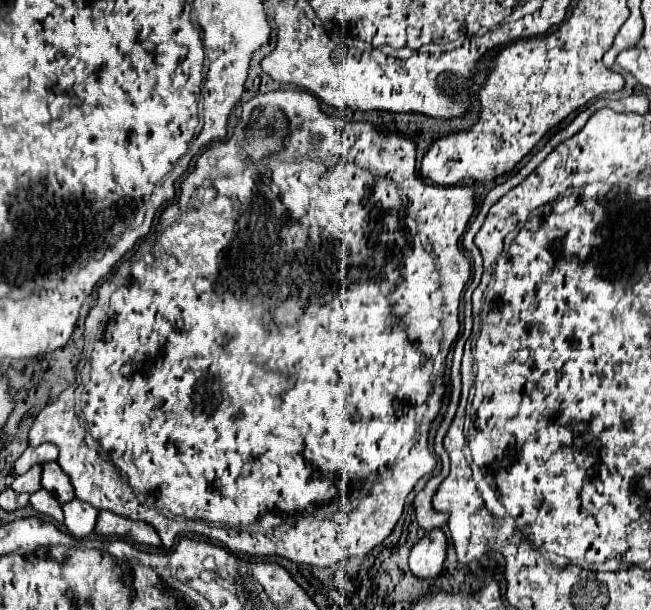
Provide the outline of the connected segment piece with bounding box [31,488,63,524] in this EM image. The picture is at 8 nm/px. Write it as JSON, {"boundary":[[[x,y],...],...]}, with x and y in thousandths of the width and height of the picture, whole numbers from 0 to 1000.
{"boundary":[[[69,800],[57,803],[57,807],[48,813],[48,830],[51,830],[60,843],[69,843],[69,846],[88,852],[91,859],[97,856],[97,836],[94,836],[94,826],[91,826]]]}

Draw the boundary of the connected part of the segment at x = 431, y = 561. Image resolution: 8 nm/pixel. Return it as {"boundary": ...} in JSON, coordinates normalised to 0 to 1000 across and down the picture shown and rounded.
{"boundary":[[[677,866],[656,872],[631,902],[628,931],[641,948],[668,948],[684,921],[687,885]]]}

